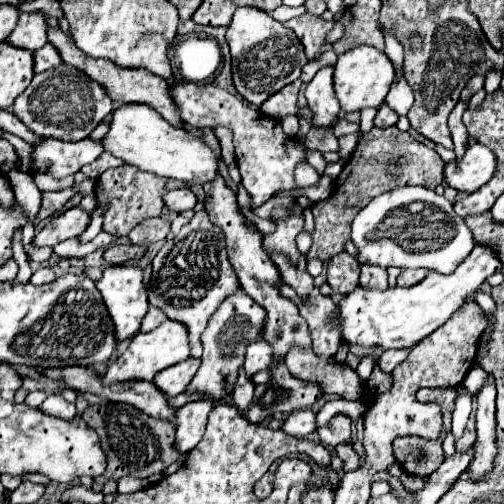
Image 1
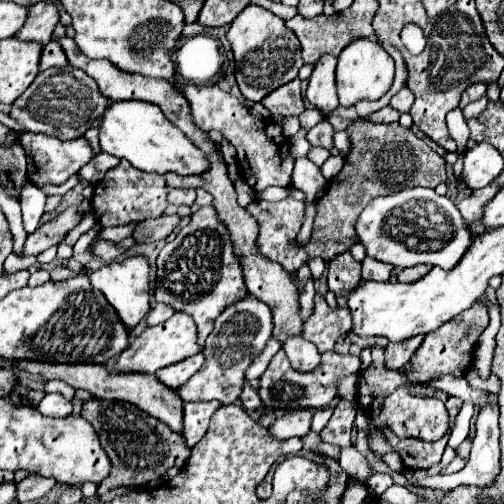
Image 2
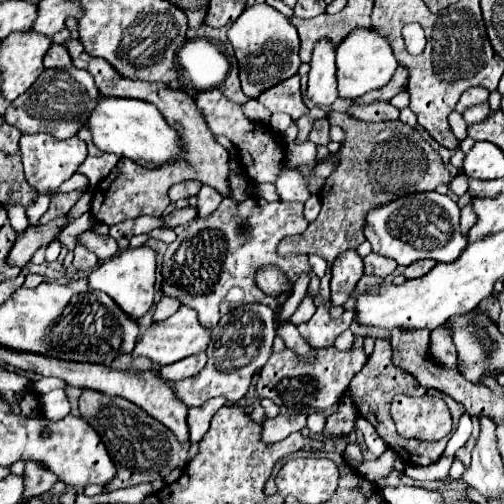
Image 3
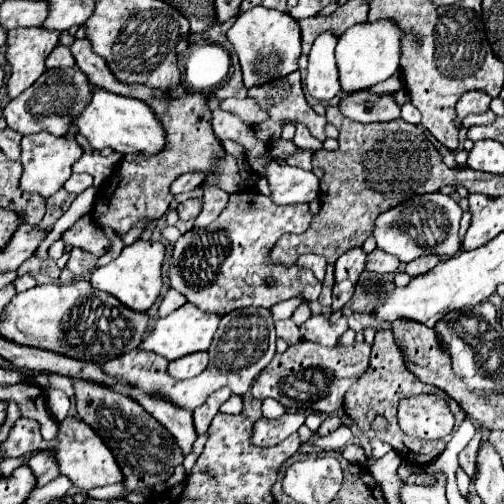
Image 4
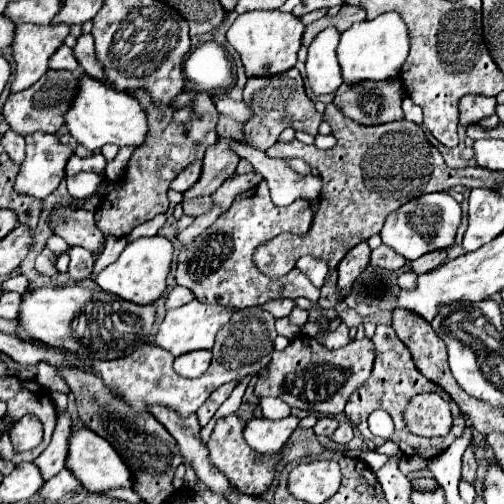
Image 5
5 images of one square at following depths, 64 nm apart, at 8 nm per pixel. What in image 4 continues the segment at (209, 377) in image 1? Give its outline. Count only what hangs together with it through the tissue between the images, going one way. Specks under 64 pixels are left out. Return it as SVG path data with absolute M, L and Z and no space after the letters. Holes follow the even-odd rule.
M250 306L250 308L240 308L236 312L230 312L222 318L210 346L210 364L196 378L174 380L172 376L168 376L166 370L168 360L156 356L156 352L140 352L140 350L126 352L124 356L118 356L102 364L102 370L112 378L124 380L132 388L138 388L140 392L160 396L178 408L194 410L200 404L204 404L204 400L222 386L230 386L232 394L244 396L250 384L254 382L254 378L268 366L274 352L276 352L276 332L274 332L274 320L270 310Z

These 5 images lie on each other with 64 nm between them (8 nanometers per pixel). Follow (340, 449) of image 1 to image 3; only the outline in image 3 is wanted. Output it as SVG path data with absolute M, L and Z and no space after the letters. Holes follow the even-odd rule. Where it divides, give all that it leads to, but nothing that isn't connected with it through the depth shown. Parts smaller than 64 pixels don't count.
M388 448L380 458L376 458L376 460L364 460L362 464L356 464L356 462L350 462L346 456L344 456L344 462L348 464L348 466L352 466L358 474L362 472L362 476L366 478L368 476L368 480L370 478L376 478L376 482L378 480L384 480L392 470L394 470L394 462L396 462L396 454Z

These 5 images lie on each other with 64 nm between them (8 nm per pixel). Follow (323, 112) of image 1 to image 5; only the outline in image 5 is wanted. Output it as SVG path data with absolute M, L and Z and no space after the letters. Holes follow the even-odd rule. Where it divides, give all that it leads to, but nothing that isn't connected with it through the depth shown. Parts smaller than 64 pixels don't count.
M326 28L314 36L308 46L306 58L306 78L308 86L316 94L334 94L342 84L340 66L336 60L336 44L340 40L340 32L336 28Z

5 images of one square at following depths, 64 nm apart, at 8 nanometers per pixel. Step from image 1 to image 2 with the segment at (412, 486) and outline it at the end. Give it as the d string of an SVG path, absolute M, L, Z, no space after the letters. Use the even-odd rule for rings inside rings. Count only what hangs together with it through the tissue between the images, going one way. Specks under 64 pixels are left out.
M486 406L486 408L480 410L480 414L478 414L478 418L476 418L476 436L474 436L474 440L472 440L470 460L466 462L466 466L464 466L458 474L432 476L432 478L426 478L426 480L414 480L408 470L404 470L402 474L404 474L412 484L418 484L418 486L434 486L434 488L452 490L452 488L462 486L462 484L474 484L474 486L486 488L486 486L494 484L494 480L496 480L498 474L500 474L500 448L498 448L498 438L500 438L500 432L498 432L498 408Z

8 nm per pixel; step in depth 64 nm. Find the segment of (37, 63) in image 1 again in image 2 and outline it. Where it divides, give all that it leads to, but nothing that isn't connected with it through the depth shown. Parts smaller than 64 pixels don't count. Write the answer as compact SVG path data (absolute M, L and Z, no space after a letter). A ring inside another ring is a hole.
M48 42L42 50L42 58L40 58L40 68L46 70L46 68L60 68L60 66L68 66L68 58L64 56L64 50L60 48L58 42Z

